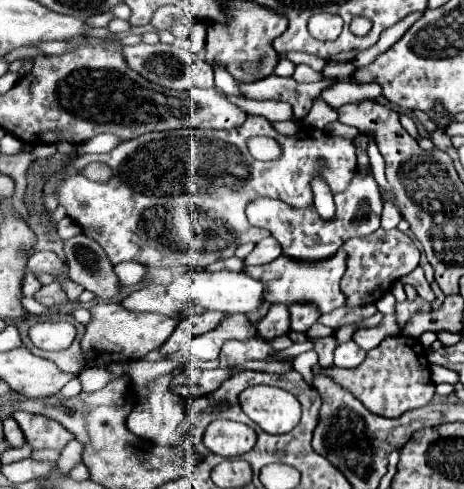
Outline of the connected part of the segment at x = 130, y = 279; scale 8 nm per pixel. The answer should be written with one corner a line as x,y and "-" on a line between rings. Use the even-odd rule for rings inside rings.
123,262
123,264
117,264
115,266
115,274
121,282
121,286
133,286
133,284
139,284
147,278
147,268
137,264
137,262

